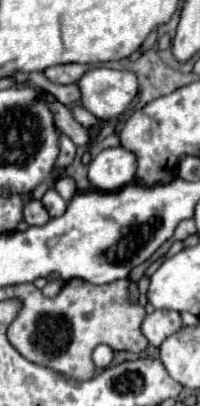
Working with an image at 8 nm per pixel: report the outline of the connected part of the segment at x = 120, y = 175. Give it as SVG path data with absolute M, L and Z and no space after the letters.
M123 147L101 151L89 165L89 183L93 189L109 193L119 191L135 179L135 155Z

